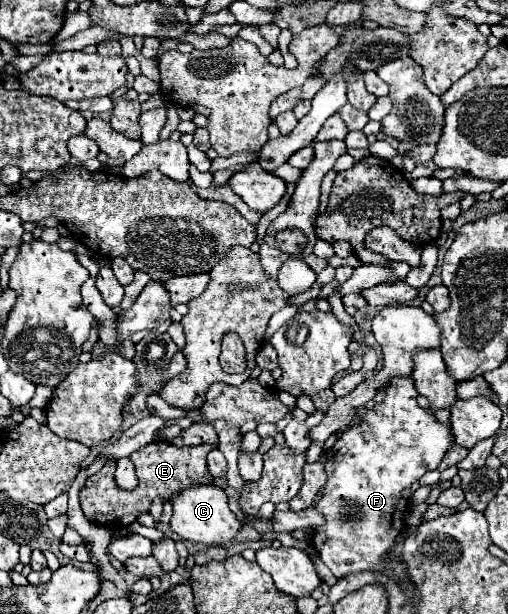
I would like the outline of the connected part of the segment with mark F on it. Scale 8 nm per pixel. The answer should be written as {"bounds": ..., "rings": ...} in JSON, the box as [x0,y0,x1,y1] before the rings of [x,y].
{"bounds":[311,376,455,582],"rings":[[[413,376],[391,380],[385,386],[385,400],[381,404],[375,404],[373,410],[367,410],[365,406],[357,408],[361,422],[349,426],[341,434],[337,444],[325,452],[327,484],[315,508],[325,516],[327,522],[315,530],[311,540],[315,550],[319,552],[319,558],[333,572],[335,578],[341,578],[357,570],[383,570],[389,576],[397,576],[405,582],[405,574],[407,574],[405,564],[397,560],[385,560],[387,552],[395,546],[395,538],[403,528],[403,520],[407,512],[407,500],[401,496],[401,490],[409,488],[425,472],[435,470],[443,460],[445,452],[455,444],[451,428],[447,424],[441,424],[433,412],[423,410],[417,404],[417,396],[419,392],[413,386]]]}

